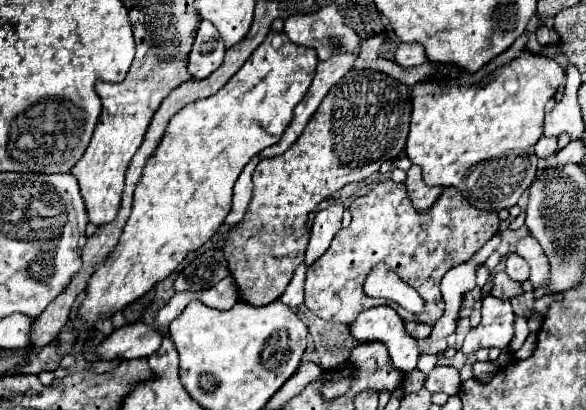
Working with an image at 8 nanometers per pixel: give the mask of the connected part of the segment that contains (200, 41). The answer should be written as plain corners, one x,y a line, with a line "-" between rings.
200,21
196,41
188,59
188,69
194,79
206,79
210,73
214,73
222,65
224,53
226,45
220,39
220,33
216,33
216,27
210,21

